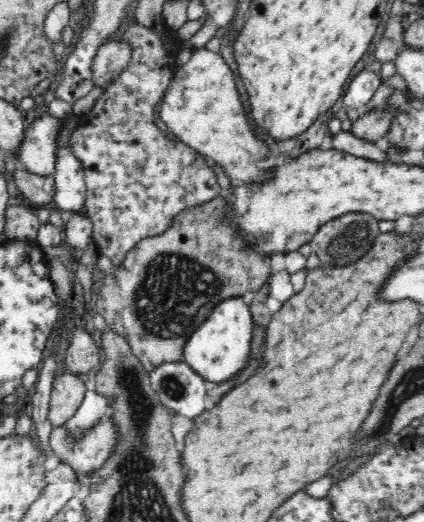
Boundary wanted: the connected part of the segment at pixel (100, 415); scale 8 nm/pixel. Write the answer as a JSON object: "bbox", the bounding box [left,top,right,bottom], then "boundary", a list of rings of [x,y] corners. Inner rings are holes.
{"bbox":[63,390,108,442],"boundary":[[[87,390],[81,407],[63,425],[70,442],[79,442],[88,431],[108,417],[108,411],[107,400],[102,395],[98,396],[95,391]]]}

